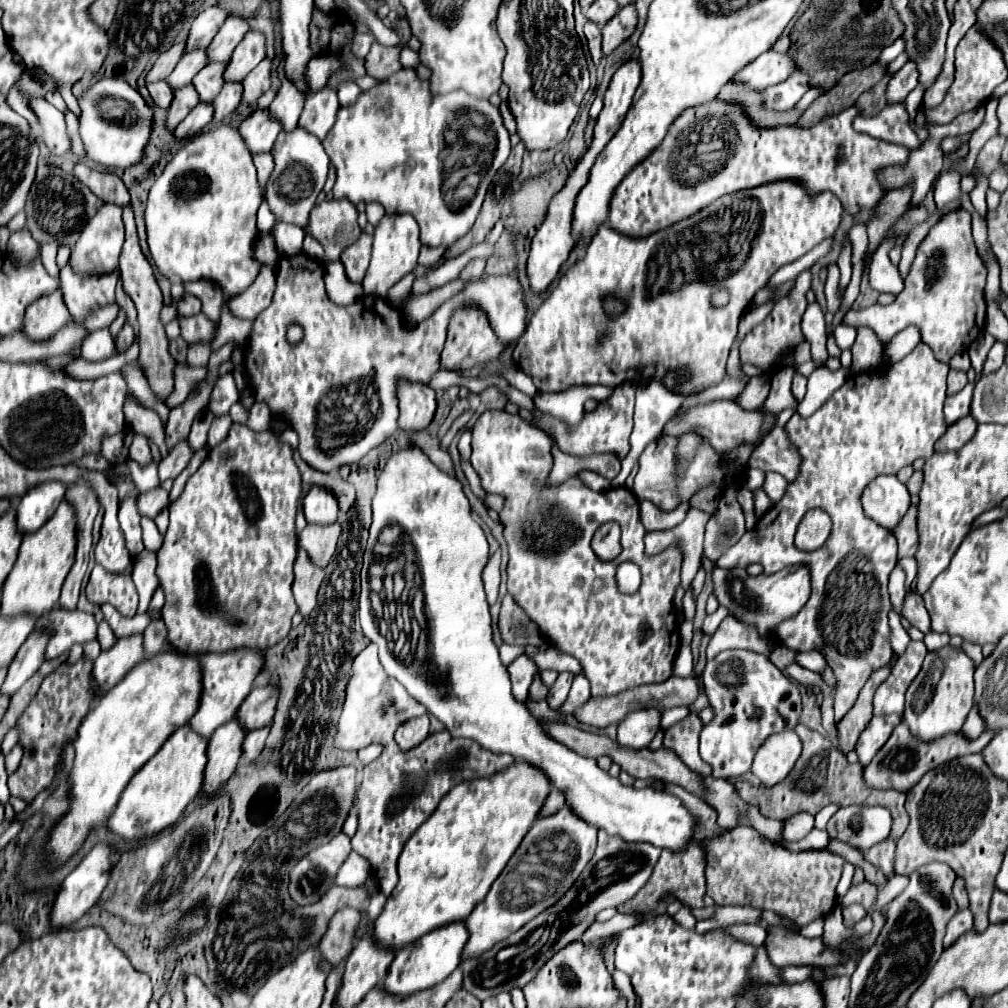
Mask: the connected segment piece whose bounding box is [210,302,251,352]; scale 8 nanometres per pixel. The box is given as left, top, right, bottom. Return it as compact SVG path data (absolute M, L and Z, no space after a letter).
M225 302L221 309L218 333L210 343L211 350L214 352L230 341L244 344L249 339L249 333L251 333L251 321L235 317Z

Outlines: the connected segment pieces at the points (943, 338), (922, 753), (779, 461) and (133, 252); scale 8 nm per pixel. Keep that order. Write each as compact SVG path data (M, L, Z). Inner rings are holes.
M957 209L937 221L929 235L921 241L911 271L905 279L905 287L895 301L887 307L873 305L857 311L849 309L845 313L845 323L853 327L871 327L883 343L905 327L913 325L921 331L921 341L935 351L935 357L941 363L949 363L955 353L969 349L969 345L977 341L985 329L985 277L987 269L977 255L971 235L971 213Z
M899 723L895 727L893 735L889 737L889 741L881 747L881 751L877 751L877 755L871 759L871 763L865 765L863 781L869 787L875 787L875 789L895 789L895 791L907 793L913 785L917 785L917 781L921 781L921 777L929 769L933 769L941 763L947 763L951 759L957 759L961 755L979 753L991 739L993 739L991 731L983 731L979 735L979 739L975 739L975 741L967 741L961 733L949 733L949 735L945 735L945 737L933 741L933 743L917 741L917 747L915 747L915 737L909 733L905 723Z
M775 427L753 449L749 467L761 469L761 471L777 471L787 481L793 481L801 463L801 455L791 445L789 438L784 438L785 435L784 427Z
M123 205L123 221L125 221L125 245L123 245L123 253L121 253L121 259L119 259L119 271L121 271L121 279L123 279L123 289L133 299L133 303L137 307L137 313L139 313L139 325L141 325L141 329L139 329L139 347L141 347L139 367L147 375L147 379L151 383L151 389L159 395L161 401L165 401L169 397L169 393L173 391L175 361L169 355L165 325L161 323L161 317L159 317L161 309L163 309L163 297L161 297L161 289L155 281L153 269L141 253L131 205Z

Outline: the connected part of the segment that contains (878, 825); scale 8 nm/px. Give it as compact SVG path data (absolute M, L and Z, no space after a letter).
M841 807L827 823L829 837L851 843L859 851L887 839L889 831L891 815L885 807Z

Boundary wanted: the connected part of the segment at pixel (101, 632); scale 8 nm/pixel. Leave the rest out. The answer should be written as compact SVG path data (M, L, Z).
M103 619L98 625L97 640L102 651L107 651L110 649L118 640L106 619Z

